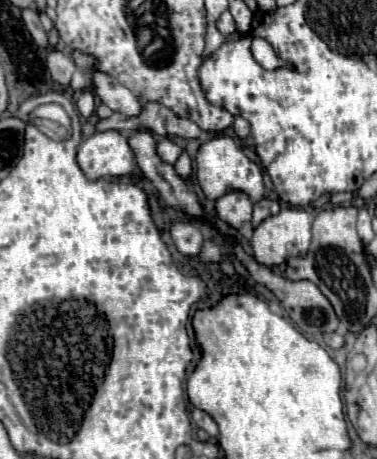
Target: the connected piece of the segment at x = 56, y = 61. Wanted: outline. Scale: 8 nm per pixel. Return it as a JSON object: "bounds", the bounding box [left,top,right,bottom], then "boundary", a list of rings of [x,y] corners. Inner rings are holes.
{"bounds":[47,50,77,86],"boundary":[[[51,50],[49,56],[47,56],[47,68],[49,68],[49,72],[51,72],[51,76],[53,76],[55,82],[59,82],[61,86],[69,86],[71,76],[73,76],[73,72],[75,72],[77,66],[63,52]]]}

